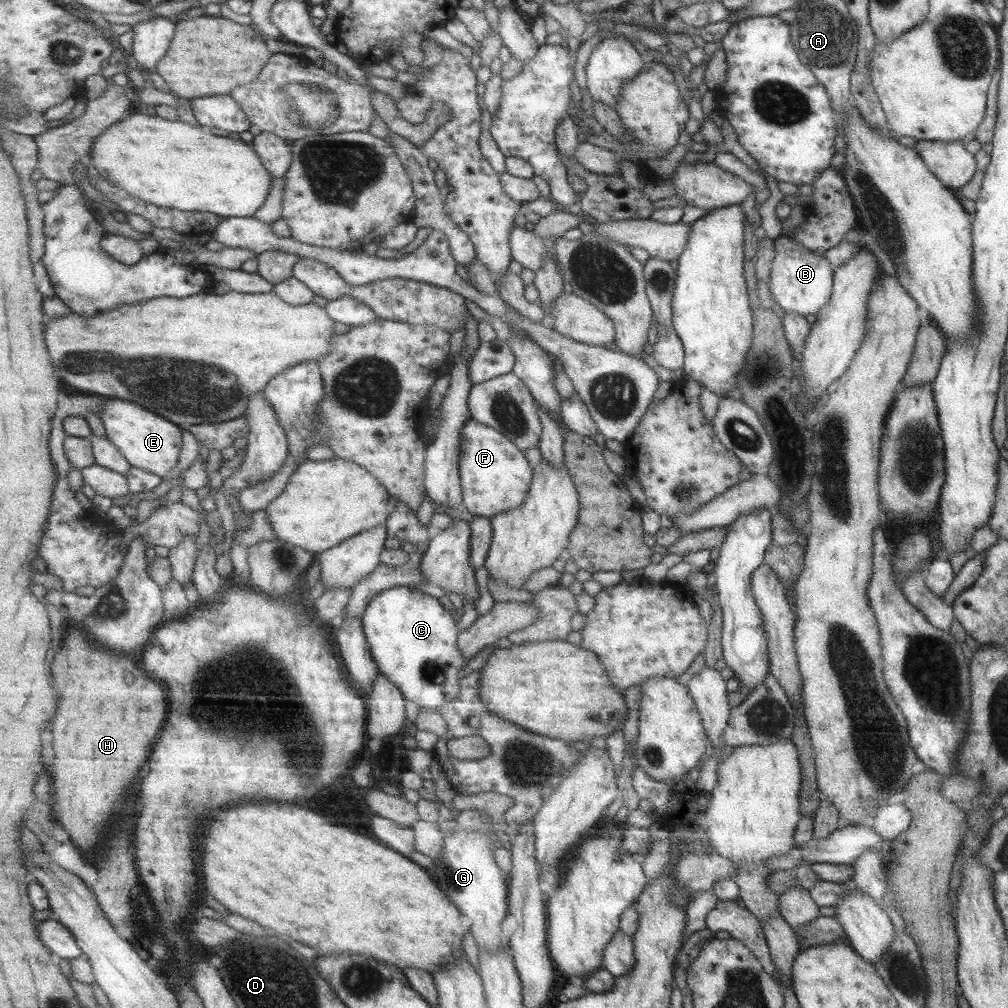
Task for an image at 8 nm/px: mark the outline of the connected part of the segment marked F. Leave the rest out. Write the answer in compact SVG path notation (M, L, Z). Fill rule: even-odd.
M468 419L461 430L463 453L461 473L465 490L465 504L477 516L485 516L494 521L501 512L510 512L529 500L535 481L535 470L526 456L526 451L510 440L501 430L476 420Z

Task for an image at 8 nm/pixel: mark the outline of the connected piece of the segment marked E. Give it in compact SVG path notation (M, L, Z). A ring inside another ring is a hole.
M110 398L104 405L103 419L107 436L138 468L166 478L181 464L182 449L185 448L183 425L154 412L130 399Z

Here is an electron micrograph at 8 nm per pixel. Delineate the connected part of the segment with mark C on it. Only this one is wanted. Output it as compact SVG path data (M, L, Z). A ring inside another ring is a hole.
M398 586L381 594L368 607L367 613L363 616L363 625L365 626L366 634L368 635L372 650L376 658L376 662L380 665L381 674L385 674L396 686L402 689L402 692L406 695L406 698L417 703L421 708L429 708L432 712L442 712L443 708L458 698L462 694L462 669L466 667L468 660L464 658L463 650L461 649L461 631L459 622L454 618L454 613L450 612L438 598L424 594L421 590L408 586Z

